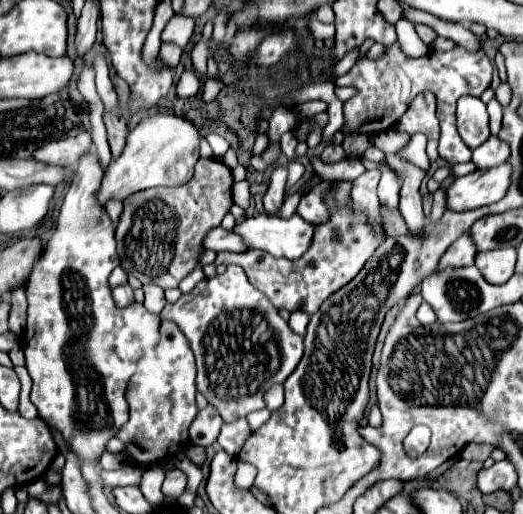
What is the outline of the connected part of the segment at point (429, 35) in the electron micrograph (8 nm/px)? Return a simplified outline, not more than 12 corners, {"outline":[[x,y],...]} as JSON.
{"outline":[[415,25],[421,41],[431,45],[437,39],[429,25]]}

